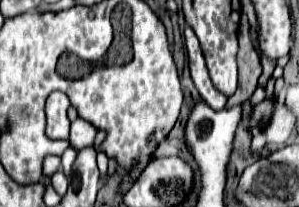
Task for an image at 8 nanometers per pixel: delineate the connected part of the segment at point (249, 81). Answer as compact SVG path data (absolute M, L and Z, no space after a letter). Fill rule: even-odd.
M242 16L240 20L240 50L238 50L238 90L234 96L228 98L226 102L226 108L230 106L236 106L236 104L242 104L246 100L250 100L252 92L256 90L258 86L258 78L262 74L262 66L260 66L260 58L252 46L252 40L250 40L250 24L246 20L246 16Z

